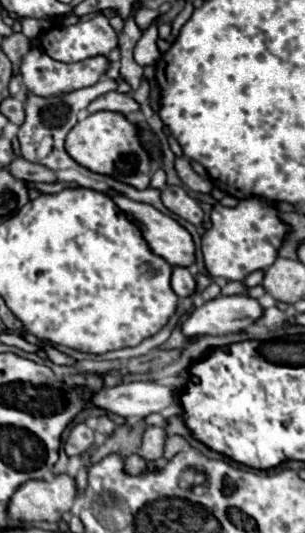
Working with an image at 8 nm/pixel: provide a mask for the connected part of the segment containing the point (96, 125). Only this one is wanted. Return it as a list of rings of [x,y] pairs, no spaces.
[[[95,112],[95,114],[89,114],[87,118],[83,118],[67,134],[65,148],[75,162],[83,164],[85,168],[89,168],[93,172],[107,174],[107,176],[111,176],[119,182],[131,184],[139,190],[149,188],[151,158],[149,158],[149,152],[145,150],[145,146],[141,144],[139,126],[119,112]]]

